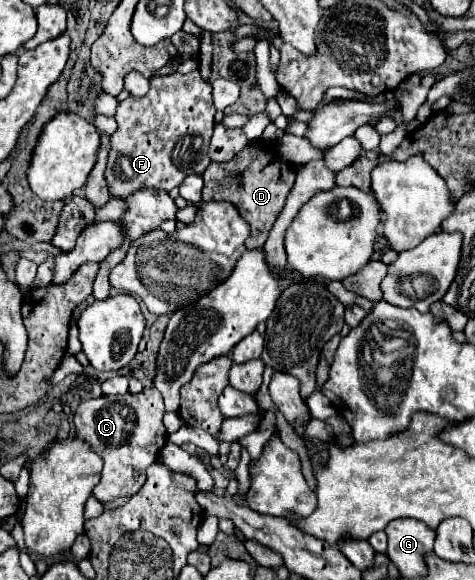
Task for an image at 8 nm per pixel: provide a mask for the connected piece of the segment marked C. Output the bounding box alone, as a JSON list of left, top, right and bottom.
[76,388,166,502]

